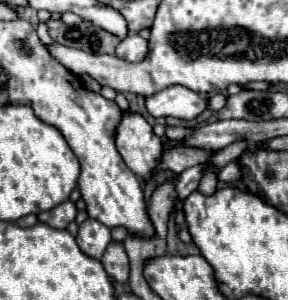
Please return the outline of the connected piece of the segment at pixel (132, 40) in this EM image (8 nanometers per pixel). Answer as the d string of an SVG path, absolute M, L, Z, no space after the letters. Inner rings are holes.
M127 35L119 45L117 45L117 51L115 55L119 59L125 59L129 63L139 63L145 59L147 55L147 41L139 35Z

